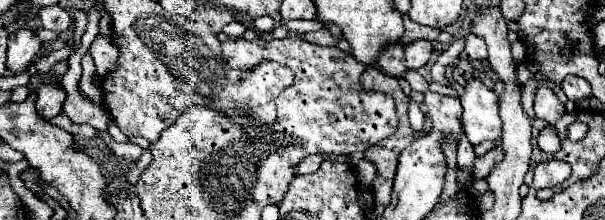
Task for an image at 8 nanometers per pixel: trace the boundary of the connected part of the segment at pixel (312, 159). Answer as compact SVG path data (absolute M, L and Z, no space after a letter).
M316 153L316 155L308 155L300 165L296 165L296 173L300 175L304 175L304 173L314 173L314 171L318 171L318 167L322 165L322 155L320 153Z

